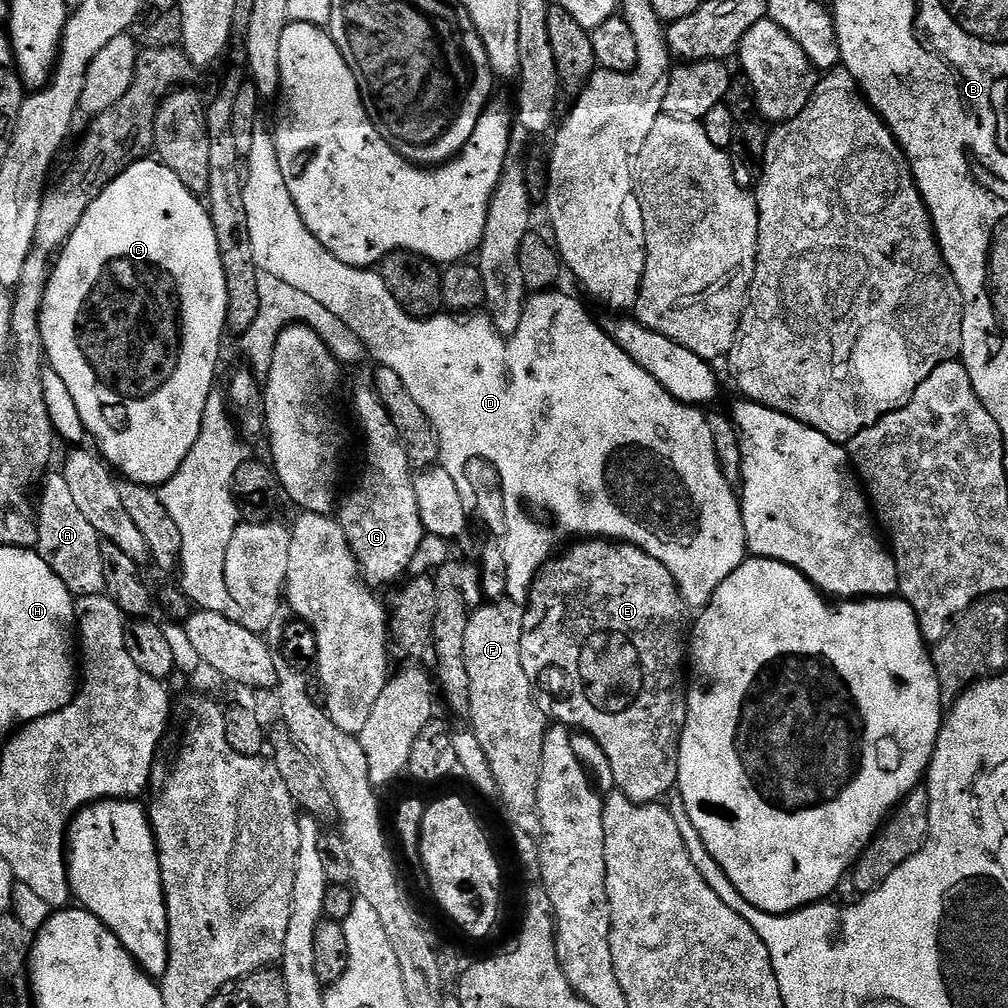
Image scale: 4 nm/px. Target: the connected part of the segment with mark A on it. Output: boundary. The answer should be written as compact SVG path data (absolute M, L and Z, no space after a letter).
M49 471L43 477L44 489L38 496L36 513L36 546L35 551L66 582L73 597L102 596L104 591L104 575L102 574L102 558L100 557L100 537L93 532L89 520L78 510L74 497L70 495L70 486L66 486L66 478L59 471Z

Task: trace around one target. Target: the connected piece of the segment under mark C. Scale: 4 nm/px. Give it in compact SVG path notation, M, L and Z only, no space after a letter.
M156 158L140 160L118 174L118 178L114 178L114 182L110 182L110 186L106 186L106 190L102 190L94 202L90 202L90 210L82 214L82 222L78 222L74 234L70 234L55 257L52 277L48 279L40 307L40 329L47 363L69 387L82 426L89 437L96 439L95 447L99 455L124 480L149 486L167 482L176 473L178 466L182 466L186 454L190 454L190 446L198 442L206 402L217 383L216 363L220 360L220 343L226 337L226 274L222 270L222 254L218 254L218 238L214 234L212 219L201 197L186 190L186 186L182 186L182 178L178 178L174 170Z

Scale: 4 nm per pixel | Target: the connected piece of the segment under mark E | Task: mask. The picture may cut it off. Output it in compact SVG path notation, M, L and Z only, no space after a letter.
M585 538L571 546L565 547L555 558L549 559L536 574L532 589L528 592L528 603L523 609L524 625L522 626L522 654L524 669L532 681L538 682L548 692L553 692L560 701L556 704L556 717L559 723L576 732L584 732L598 746L602 746L602 754L610 760L613 785L626 798L636 804L654 804L663 801L676 788L678 766L676 753L680 750L680 731L684 729L684 718L688 713L688 689L686 672L680 667L686 664L686 624L684 628L684 612L686 605L680 596L680 587L676 579L658 562L658 558L650 558L641 548L633 544L606 540L603 538Z

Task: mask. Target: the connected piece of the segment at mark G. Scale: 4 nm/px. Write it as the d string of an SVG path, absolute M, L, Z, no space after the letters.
M375 387L354 389L352 408L356 411L356 420L360 423L361 434L364 435L364 473L356 484L356 492L339 501L338 523L346 534L350 550L360 566L360 576L372 586L392 584L407 568L413 567L414 554L420 549L426 535L418 510L418 494L414 494L413 466L406 458L406 450L402 446L398 430Z

